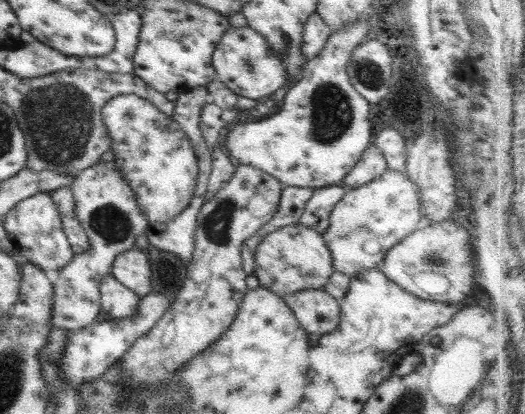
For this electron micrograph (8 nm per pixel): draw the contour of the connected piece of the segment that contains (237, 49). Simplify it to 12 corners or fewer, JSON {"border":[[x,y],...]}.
{"border":[[230,29],[212,52],[218,80],[247,99],[281,89],[288,69],[261,34]]}

